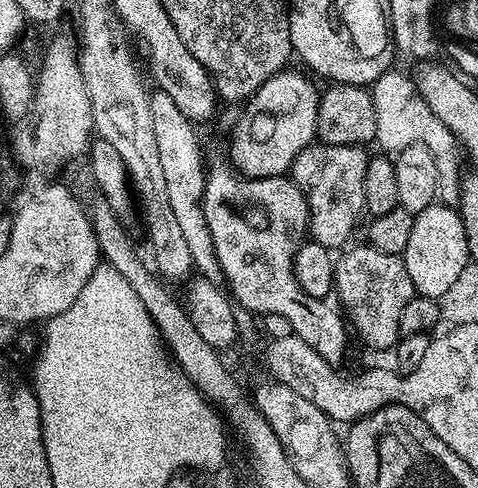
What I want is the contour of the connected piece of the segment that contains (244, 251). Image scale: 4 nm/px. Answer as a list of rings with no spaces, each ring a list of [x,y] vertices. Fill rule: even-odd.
[[[226,157],[215,158],[212,162],[210,159],[206,171],[207,183],[203,193],[205,224],[209,224],[213,248],[217,248],[217,264],[221,264],[223,282],[230,297],[240,307],[243,305],[245,309],[252,310],[256,316],[264,314],[285,316],[285,320],[293,324],[293,335],[305,340],[306,344],[311,345],[317,355],[331,366],[342,367],[343,357],[347,354],[347,334],[349,335],[349,326],[344,315],[334,305],[331,307],[330,301],[301,292],[301,284],[297,284],[293,276],[293,260],[297,256],[299,245],[309,234],[307,201],[299,191],[298,184],[287,176],[245,178],[232,167]]]

